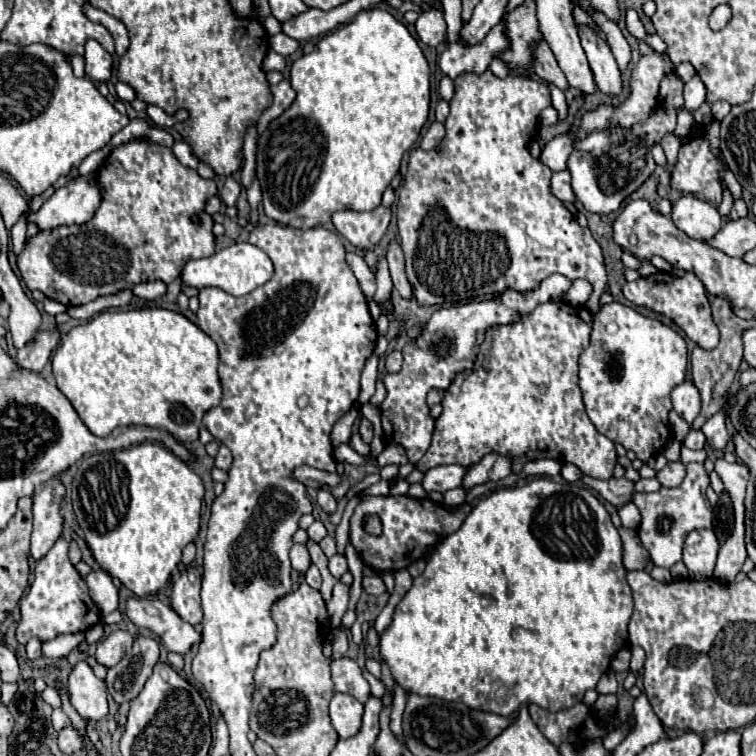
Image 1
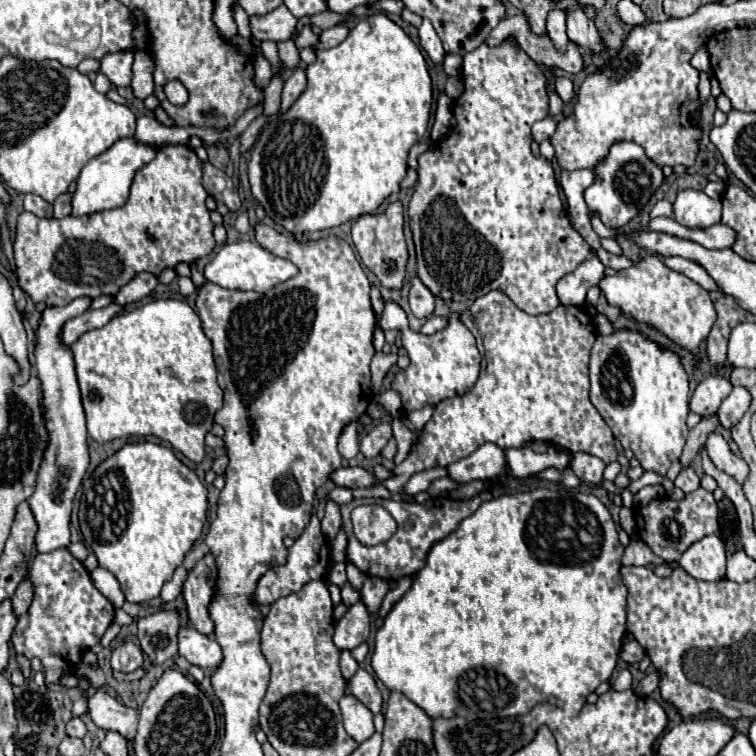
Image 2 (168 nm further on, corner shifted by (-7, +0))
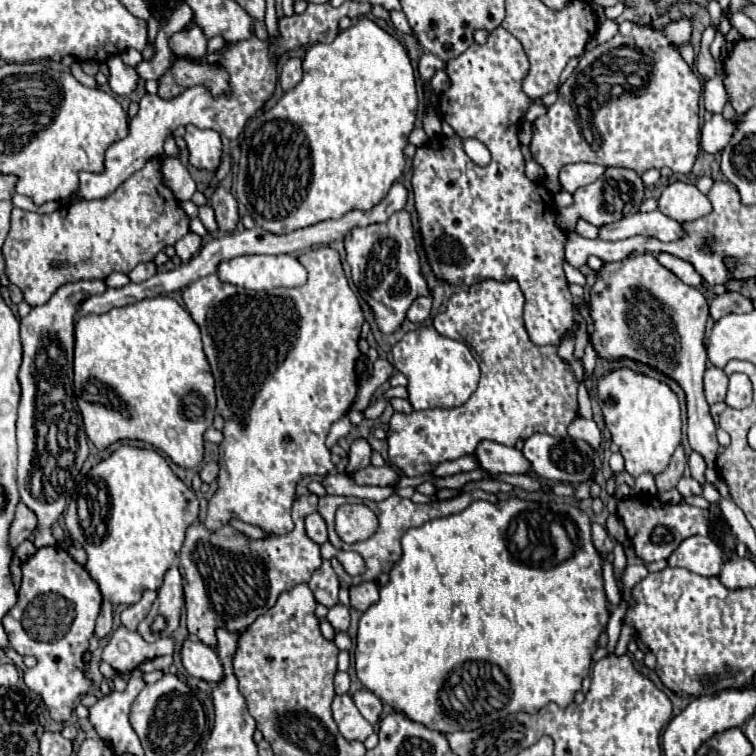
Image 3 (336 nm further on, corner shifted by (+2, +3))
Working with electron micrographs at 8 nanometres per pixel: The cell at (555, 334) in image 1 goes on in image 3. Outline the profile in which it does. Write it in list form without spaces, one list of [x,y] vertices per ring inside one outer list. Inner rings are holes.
[[[487,279],[455,293],[449,299],[447,311],[437,313],[433,317],[433,327],[445,337],[459,339],[461,333],[461,337],[467,341],[481,367],[481,379],[477,391],[459,407],[413,411],[411,415],[395,413],[391,417],[387,431],[389,461],[397,465],[403,471],[403,475],[419,477],[425,471],[431,471],[431,467],[435,467],[437,463],[471,455],[475,451],[475,445],[483,439],[491,439],[501,445],[513,447],[517,439],[529,439],[533,433],[551,433],[557,437],[567,437],[567,427],[571,425],[571,421],[579,417],[579,381],[571,371],[571,365],[559,357],[557,345],[535,345],[531,341],[523,323],[523,293],[519,291],[515,281],[499,283]]]

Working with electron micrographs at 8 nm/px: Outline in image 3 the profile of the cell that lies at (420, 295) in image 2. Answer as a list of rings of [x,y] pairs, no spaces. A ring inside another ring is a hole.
[[[429,295],[429,297],[417,297],[417,299],[411,303],[409,311],[407,311],[407,319],[413,321],[413,323],[425,321],[425,319],[429,317],[429,313],[431,313],[431,303],[433,303],[431,295]]]

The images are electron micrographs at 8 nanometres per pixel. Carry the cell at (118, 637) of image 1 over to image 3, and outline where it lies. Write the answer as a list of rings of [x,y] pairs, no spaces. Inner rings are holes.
[[[119,627],[117,631],[113,631],[111,641],[103,649],[103,661],[121,673],[127,673],[133,671],[145,659],[171,655],[171,653],[173,653],[171,637],[159,639],[159,643],[147,643],[139,639],[135,631],[129,631],[127,627]]]

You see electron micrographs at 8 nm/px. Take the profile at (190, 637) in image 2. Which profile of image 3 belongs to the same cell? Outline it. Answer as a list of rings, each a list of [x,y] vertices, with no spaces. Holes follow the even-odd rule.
[[[185,639],[181,647],[181,661],[189,675],[207,683],[215,683],[223,677],[223,667],[215,649],[201,641]]]

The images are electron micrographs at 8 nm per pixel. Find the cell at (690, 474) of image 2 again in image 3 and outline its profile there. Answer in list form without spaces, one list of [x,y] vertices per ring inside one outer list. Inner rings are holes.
[[[681,477],[677,483],[677,489],[683,497],[687,495],[701,495],[701,485],[693,477]]]

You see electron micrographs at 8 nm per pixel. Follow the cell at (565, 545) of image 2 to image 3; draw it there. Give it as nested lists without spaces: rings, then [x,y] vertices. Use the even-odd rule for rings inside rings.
[[[509,497],[505,501],[473,501],[461,513],[439,517],[427,521],[421,527],[409,529],[403,539],[403,557],[389,573],[389,585],[381,589],[379,603],[369,607],[359,619],[357,633],[357,677],[359,681],[389,703],[393,709],[401,709],[409,719],[423,723],[427,729],[439,733],[471,731],[483,727],[495,719],[507,717],[517,711],[537,713],[547,703],[557,703],[559,707],[569,707],[573,695],[581,689],[581,681],[591,671],[591,657],[597,651],[599,635],[605,631],[609,621],[609,601],[603,589],[603,557],[591,539],[591,519],[585,511],[565,501],[525,501],[519,497]]]

